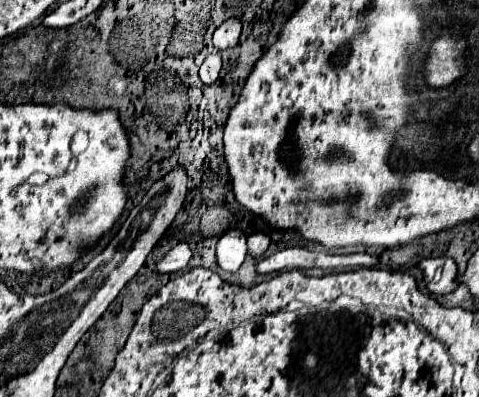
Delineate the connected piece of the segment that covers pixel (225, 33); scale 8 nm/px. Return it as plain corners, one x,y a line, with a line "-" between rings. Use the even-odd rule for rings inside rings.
232,17
228,21
224,21
216,31
214,31
214,49
222,51
222,49
230,49
238,45
238,37
242,31
242,23
240,19

